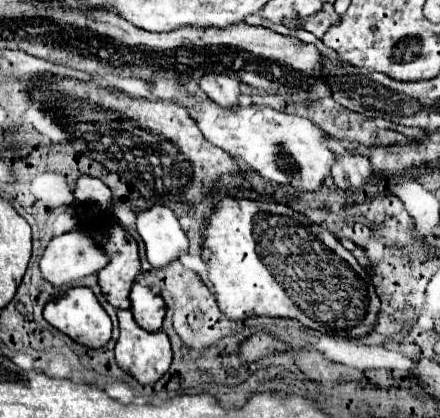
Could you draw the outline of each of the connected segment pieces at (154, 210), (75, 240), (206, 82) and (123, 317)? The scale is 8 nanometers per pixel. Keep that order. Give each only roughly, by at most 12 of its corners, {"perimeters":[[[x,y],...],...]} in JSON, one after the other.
{"perimeters":[[[153,205],[135,217],[153,267],[187,251],[187,235],[169,207]],[[87,233],[53,237],[41,257],[51,285],[109,263]],[[227,75],[197,79],[215,103],[231,107],[239,101],[239,81]],[[119,311],[115,359],[139,383],[153,385],[171,365],[163,331],[141,329]]]}

